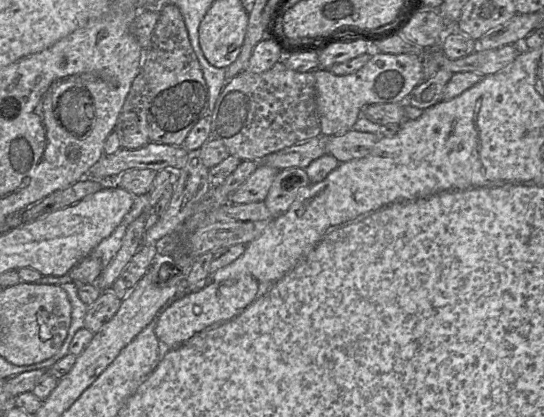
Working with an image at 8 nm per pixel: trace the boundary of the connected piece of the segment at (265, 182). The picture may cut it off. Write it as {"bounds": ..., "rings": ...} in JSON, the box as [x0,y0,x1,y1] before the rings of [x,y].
{"bounds":[228,166,278,204],"rings":[[[259,166],[242,185],[228,195],[229,202],[245,204],[264,201],[278,172],[278,169],[270,166]]]}

